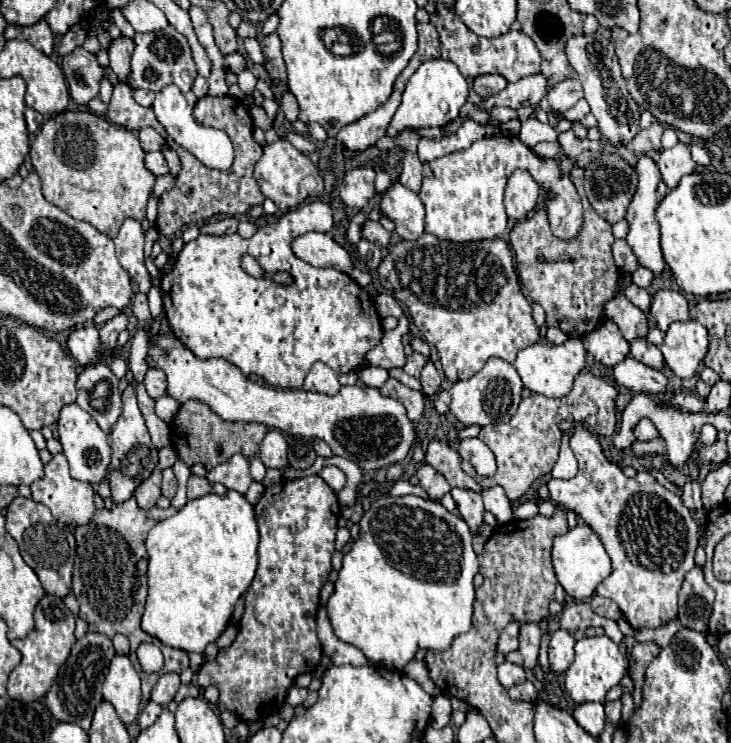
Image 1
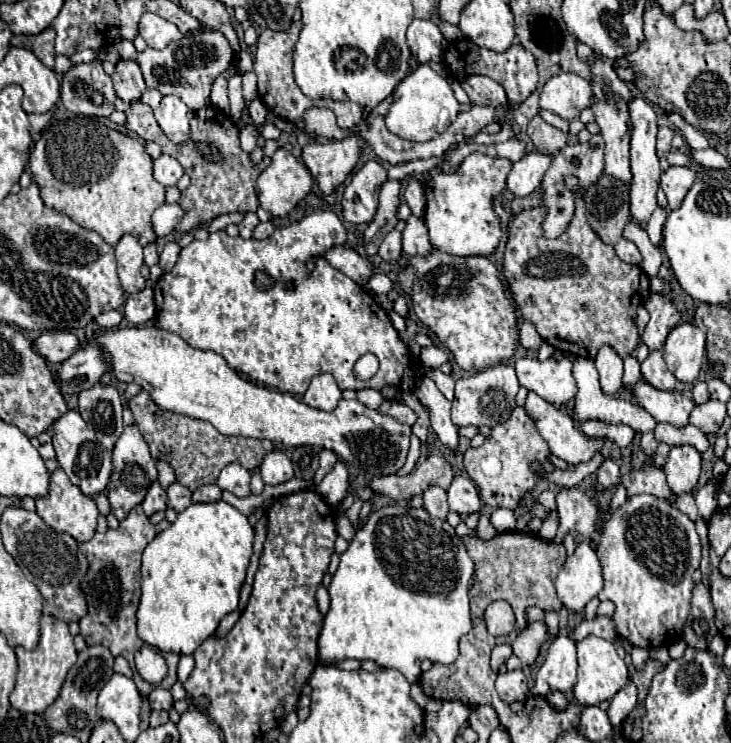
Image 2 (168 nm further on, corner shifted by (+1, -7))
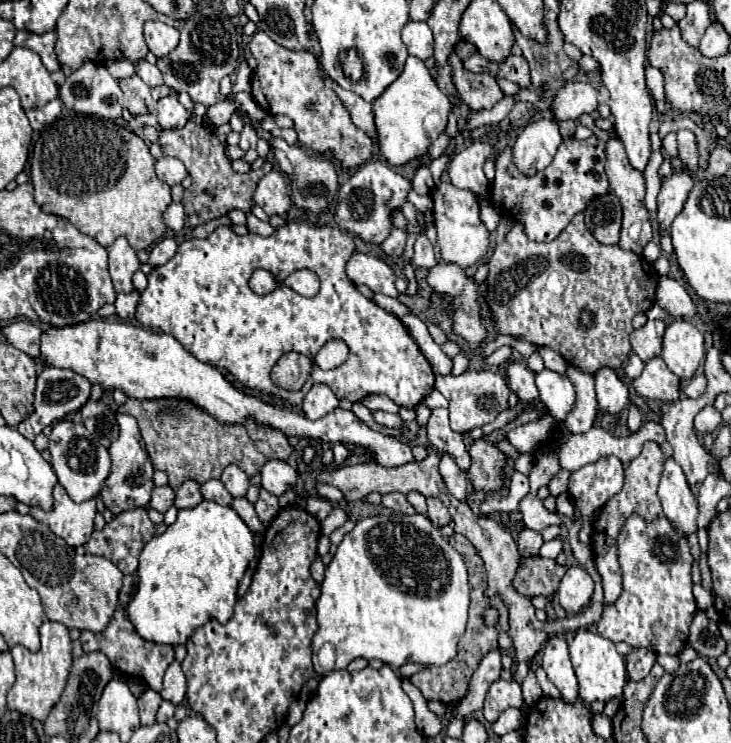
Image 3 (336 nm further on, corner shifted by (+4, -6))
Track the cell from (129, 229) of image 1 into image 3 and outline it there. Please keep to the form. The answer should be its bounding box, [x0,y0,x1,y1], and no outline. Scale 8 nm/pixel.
[108,237,140,293]

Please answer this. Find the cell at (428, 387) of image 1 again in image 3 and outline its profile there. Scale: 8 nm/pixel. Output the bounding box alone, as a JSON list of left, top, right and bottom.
[428,409,470,469]

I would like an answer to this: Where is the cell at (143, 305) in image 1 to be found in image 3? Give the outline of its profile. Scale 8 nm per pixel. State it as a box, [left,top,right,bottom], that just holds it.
[114,291,140,321]

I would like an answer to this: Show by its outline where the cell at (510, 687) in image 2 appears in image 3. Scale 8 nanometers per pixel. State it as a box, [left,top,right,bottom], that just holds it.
[484,679,524,723]

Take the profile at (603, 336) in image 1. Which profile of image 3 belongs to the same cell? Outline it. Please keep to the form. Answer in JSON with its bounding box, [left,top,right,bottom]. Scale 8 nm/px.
[596,367,628,425]

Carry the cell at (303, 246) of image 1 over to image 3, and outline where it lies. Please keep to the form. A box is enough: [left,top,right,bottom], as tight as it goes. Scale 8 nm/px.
[346,253,398,297]

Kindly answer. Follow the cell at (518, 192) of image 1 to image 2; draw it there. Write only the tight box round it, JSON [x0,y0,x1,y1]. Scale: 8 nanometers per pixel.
[507,152,551,198]

